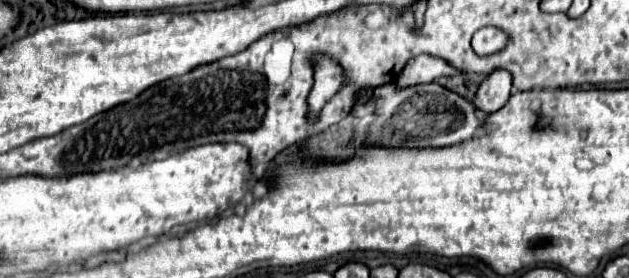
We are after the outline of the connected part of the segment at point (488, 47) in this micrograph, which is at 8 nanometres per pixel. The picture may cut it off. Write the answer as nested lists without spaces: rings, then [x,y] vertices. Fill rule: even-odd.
[[[485,27],[473,35],[473,49],[477,55],[493,55],[501,51],[507,45],[507,41],[509,41],[509,35],[503,29]]]

